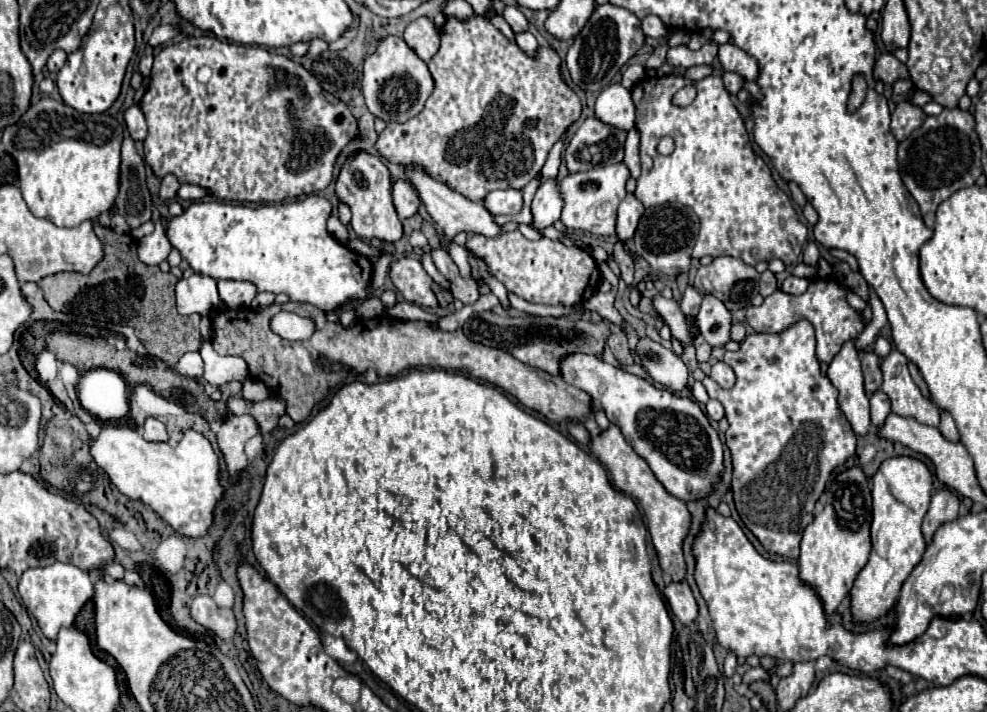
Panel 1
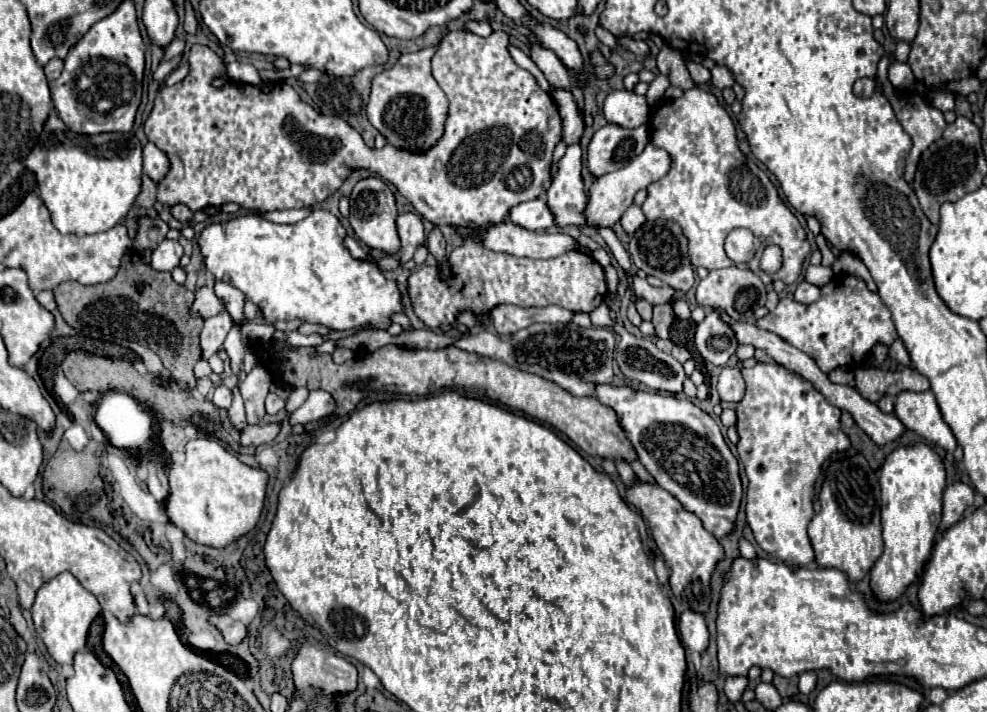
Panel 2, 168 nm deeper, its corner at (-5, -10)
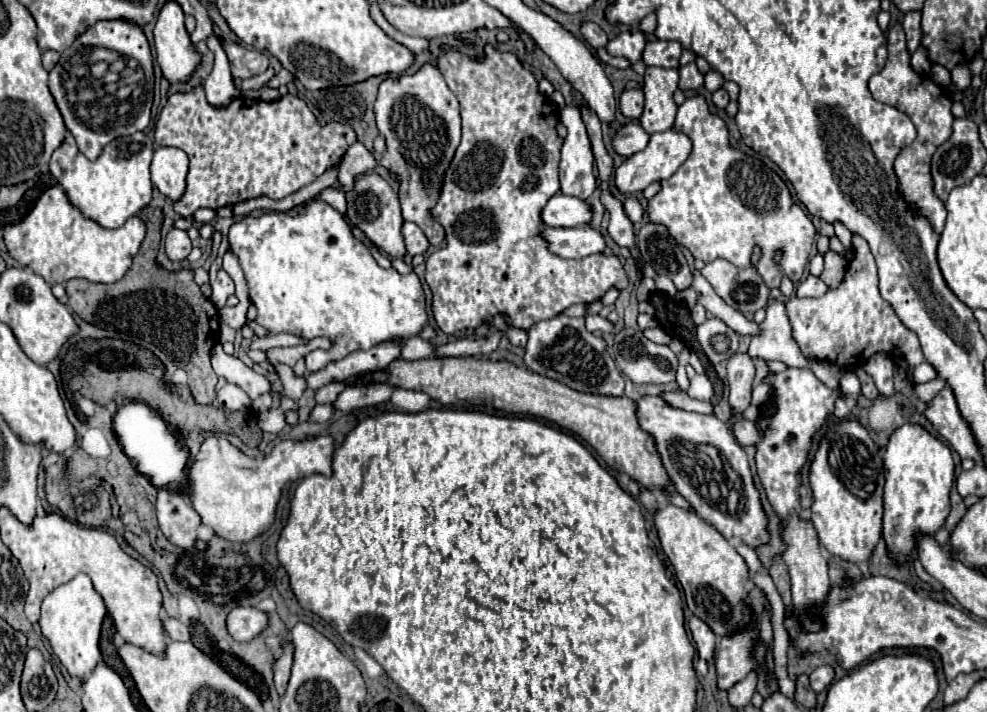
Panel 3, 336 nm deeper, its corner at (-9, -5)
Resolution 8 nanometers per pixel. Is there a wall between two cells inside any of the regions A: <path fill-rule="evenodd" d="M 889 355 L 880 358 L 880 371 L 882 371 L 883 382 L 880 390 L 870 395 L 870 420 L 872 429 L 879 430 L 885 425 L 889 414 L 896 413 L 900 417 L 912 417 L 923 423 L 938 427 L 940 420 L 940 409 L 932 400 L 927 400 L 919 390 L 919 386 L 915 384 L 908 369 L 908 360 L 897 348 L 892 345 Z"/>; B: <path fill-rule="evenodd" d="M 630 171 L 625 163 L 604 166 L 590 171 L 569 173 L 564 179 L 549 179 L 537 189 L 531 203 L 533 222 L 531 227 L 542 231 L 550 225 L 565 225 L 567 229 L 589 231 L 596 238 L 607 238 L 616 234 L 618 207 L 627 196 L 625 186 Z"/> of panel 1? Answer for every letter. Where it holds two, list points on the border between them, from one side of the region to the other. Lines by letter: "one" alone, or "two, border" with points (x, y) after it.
A: two, border (879, 390), (890, 400), (892, 412)
B: two, border (557, 180), (556, 189), (563, 203), (559, 223)

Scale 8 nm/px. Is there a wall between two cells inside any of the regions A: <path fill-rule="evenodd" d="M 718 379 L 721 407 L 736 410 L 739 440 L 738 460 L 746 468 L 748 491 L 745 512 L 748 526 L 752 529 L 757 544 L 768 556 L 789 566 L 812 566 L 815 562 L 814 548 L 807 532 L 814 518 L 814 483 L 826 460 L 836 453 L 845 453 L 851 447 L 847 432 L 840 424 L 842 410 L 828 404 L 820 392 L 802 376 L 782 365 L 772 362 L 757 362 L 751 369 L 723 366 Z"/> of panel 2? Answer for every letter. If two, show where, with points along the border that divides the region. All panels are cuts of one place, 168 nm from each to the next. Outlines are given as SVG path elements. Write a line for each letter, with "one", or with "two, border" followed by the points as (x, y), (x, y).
A: two, border (741, 370), (740, 372), (744, 380), (743, 396), (735, 403), (721, 402)

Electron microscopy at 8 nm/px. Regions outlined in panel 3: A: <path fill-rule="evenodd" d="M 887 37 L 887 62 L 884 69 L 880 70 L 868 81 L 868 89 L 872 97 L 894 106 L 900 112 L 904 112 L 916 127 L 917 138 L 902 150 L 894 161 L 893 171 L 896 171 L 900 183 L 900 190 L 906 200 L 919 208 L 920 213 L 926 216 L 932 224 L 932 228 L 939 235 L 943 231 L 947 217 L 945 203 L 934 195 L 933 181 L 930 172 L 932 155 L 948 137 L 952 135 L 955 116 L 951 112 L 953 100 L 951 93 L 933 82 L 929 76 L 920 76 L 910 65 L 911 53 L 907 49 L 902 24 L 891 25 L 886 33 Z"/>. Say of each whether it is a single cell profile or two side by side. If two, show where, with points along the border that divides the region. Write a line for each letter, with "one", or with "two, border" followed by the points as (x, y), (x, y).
A: one

